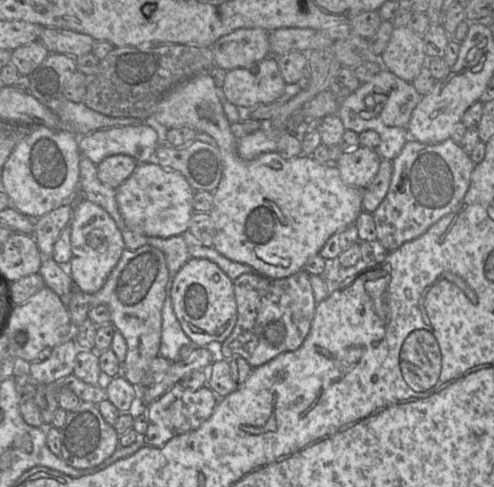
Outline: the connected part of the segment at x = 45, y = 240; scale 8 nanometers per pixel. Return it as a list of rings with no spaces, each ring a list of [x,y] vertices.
[[[63,204],[34,221],[34,238],[44,256],[52,257],[54,244],[72,217],[73,206]]]

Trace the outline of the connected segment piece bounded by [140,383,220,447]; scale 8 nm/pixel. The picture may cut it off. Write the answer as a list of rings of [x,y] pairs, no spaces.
[[[175,384],[157,400],[146,406],[147,431],[140,436],[145,446],[160,447],[174,437],[198,428],[212,415],[220,398],[208,387],[197,390],[183,388]]]

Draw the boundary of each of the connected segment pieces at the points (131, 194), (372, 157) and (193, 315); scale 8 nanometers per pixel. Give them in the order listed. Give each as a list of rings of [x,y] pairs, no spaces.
[[[155,160],[138,163],[133,173],[115,190],[119,211],[126,226],[134,233],[160,238],[188,235],[195,212],[195,190],[180,172],[165,169]]]
[[[358,146],[345,151],[335,164],[342,181],[353,188],[365,189],[378,173],[382,157],[375,149]]]
[[[191,257],[174,278],[171,299],[183,331],[197,346],[224,342],[236,325],[237,303],[233,281],[210,260]]]

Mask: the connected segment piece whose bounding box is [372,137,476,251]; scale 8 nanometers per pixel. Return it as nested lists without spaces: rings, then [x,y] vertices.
[[[451,138],[437,144],[410,139],[392,160],[393,172],[387,194],[372,213],[377,241],[393,251],[411,241],[450,213],[464,198],[476,164]]]

